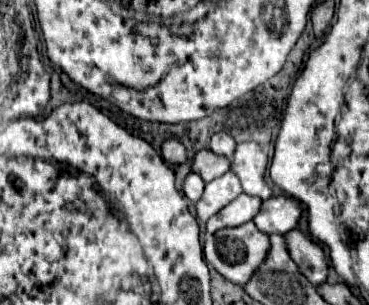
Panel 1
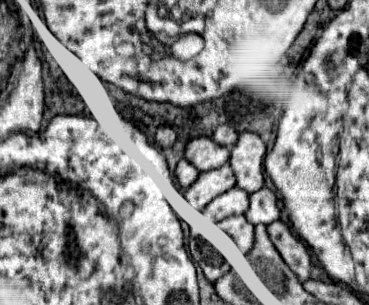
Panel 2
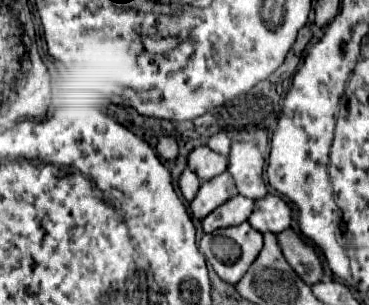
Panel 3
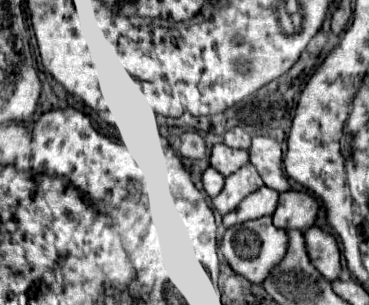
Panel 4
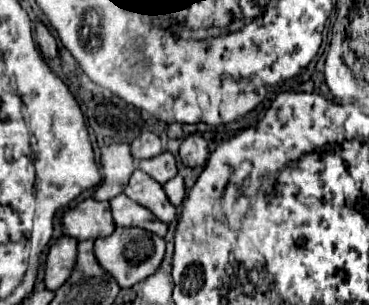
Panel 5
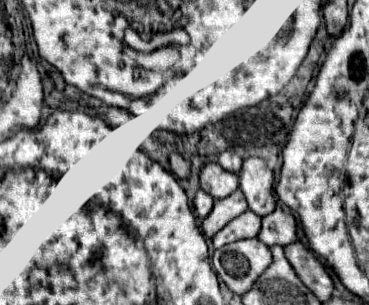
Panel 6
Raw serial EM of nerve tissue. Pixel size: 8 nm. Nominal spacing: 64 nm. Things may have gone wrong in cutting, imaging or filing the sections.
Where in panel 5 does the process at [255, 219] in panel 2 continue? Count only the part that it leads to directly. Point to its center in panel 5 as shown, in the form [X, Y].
[90, 220]

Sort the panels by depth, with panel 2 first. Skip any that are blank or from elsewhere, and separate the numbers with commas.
2, 6, 3, 1, 4, 5

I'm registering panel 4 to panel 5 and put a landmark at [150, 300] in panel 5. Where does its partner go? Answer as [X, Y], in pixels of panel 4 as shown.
[241, 297]

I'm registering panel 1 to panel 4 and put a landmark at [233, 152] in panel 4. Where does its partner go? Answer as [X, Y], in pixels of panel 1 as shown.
[219, 159]

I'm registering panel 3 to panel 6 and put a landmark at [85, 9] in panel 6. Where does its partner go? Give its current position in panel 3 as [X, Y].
[96, 5]

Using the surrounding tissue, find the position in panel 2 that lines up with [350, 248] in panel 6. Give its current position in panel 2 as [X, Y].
[338, 230]

